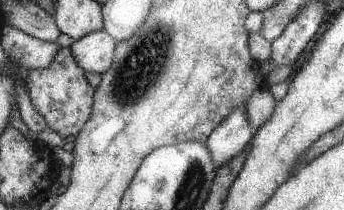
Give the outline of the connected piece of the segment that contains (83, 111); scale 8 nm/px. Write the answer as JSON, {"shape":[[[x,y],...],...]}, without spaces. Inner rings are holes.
{"shape":[[[61,47],[48,66],[25,73],[26,87],[33,107],[43,116],[48,127],[63,138],[78,134],[91,115],[94,90],[85,78],[85,72],[72,56],[72,49]]]}

